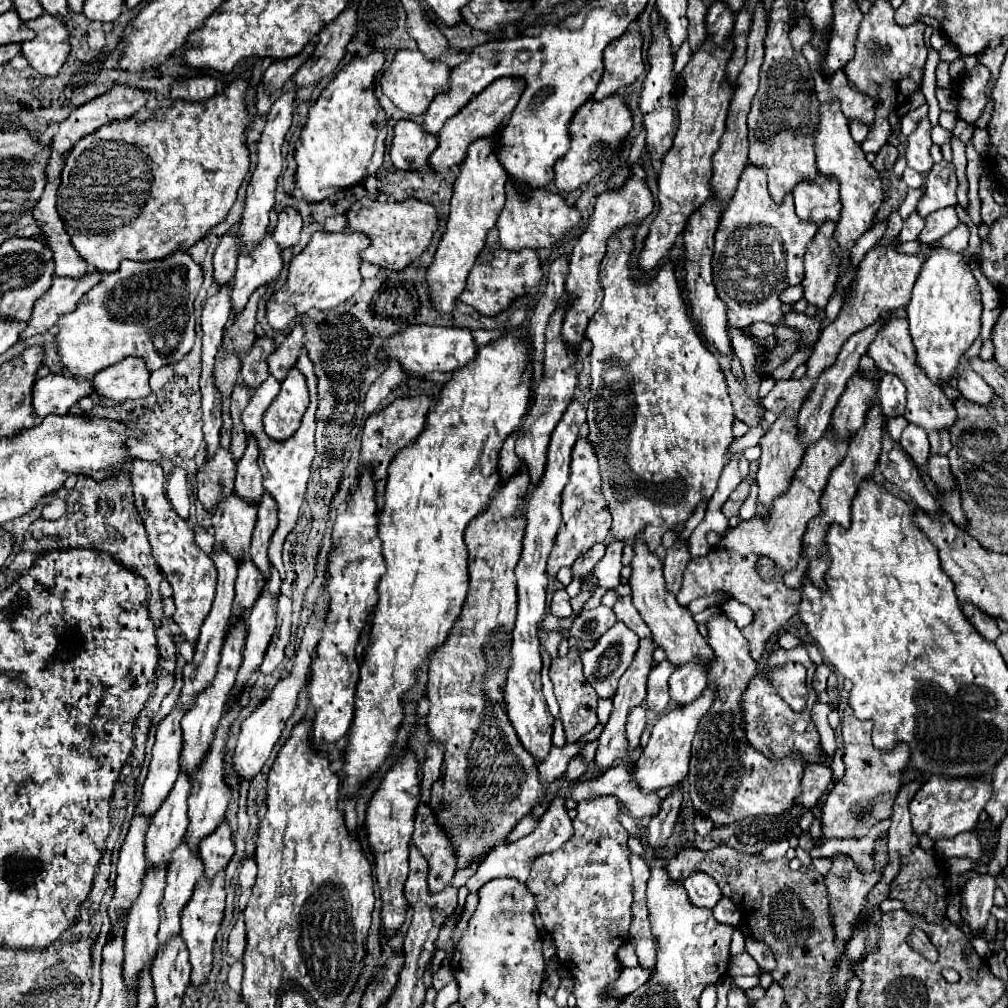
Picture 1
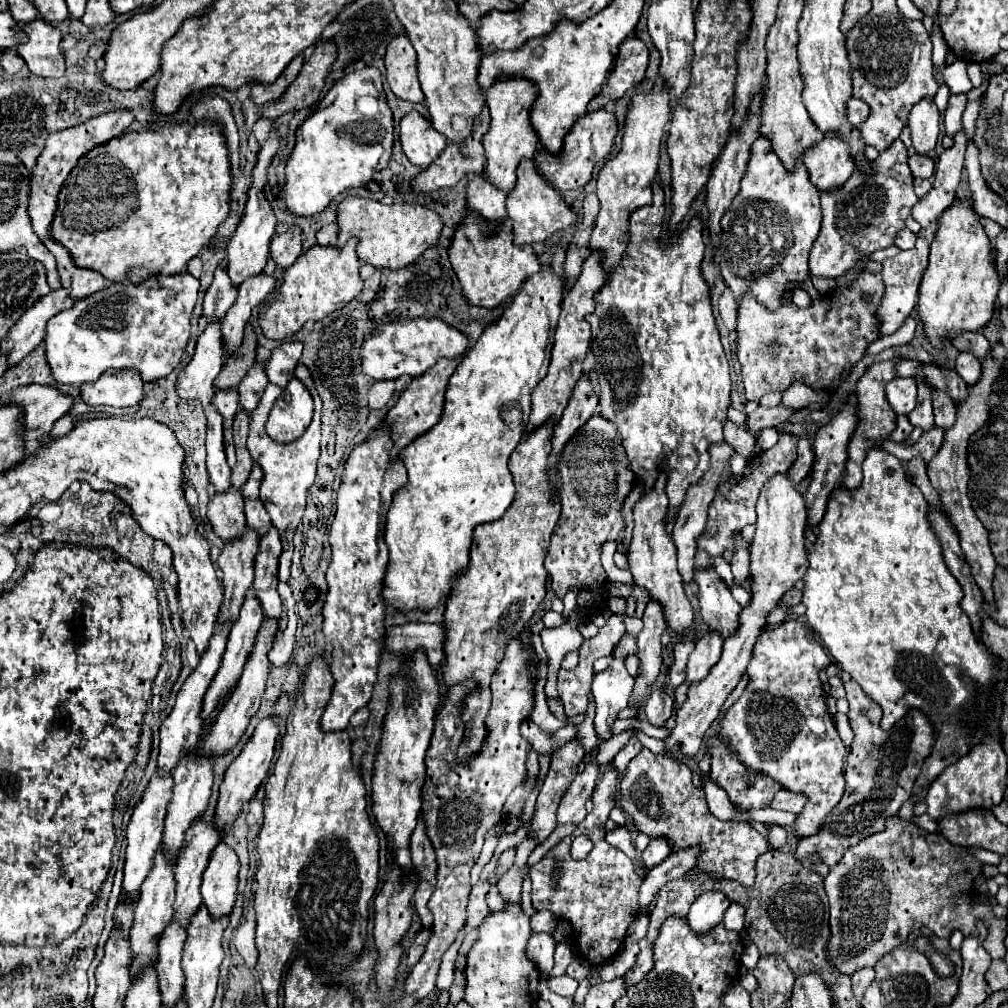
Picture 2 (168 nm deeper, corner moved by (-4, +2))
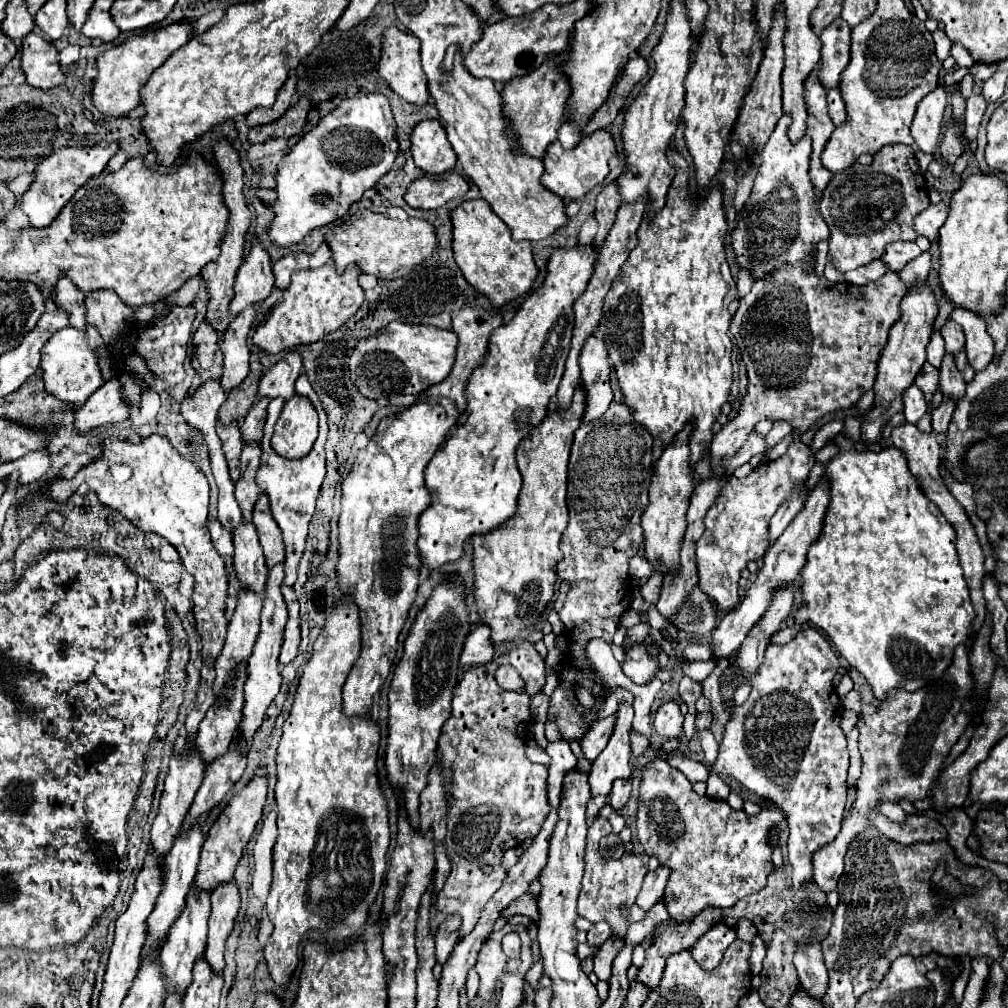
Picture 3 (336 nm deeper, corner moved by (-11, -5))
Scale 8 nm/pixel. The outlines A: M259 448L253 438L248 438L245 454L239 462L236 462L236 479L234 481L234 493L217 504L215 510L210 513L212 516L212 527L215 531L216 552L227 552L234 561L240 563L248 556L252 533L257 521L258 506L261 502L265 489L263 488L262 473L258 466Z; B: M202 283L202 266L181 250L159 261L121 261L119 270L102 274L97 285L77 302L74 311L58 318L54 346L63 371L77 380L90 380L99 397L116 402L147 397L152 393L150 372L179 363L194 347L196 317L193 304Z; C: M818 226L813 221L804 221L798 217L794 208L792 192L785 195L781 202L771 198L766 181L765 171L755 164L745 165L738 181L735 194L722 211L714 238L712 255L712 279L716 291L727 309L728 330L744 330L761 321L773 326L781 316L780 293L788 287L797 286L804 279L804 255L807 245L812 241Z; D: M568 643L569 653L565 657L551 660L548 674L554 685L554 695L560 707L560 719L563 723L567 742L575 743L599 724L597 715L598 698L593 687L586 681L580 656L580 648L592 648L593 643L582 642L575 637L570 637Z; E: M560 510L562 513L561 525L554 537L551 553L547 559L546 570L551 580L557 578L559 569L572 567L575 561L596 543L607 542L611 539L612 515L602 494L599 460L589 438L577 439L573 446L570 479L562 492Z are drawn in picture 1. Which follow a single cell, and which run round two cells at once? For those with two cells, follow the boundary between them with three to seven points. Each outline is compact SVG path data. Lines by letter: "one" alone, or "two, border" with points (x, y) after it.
A: two, border (234, 491), (243, 500), (247, 500), (257, 506)
B: two, border (149, 372), (139, 357), (126, 356), (107, 368), (100, 370), (91, 380)
C: one
D: one
E: one

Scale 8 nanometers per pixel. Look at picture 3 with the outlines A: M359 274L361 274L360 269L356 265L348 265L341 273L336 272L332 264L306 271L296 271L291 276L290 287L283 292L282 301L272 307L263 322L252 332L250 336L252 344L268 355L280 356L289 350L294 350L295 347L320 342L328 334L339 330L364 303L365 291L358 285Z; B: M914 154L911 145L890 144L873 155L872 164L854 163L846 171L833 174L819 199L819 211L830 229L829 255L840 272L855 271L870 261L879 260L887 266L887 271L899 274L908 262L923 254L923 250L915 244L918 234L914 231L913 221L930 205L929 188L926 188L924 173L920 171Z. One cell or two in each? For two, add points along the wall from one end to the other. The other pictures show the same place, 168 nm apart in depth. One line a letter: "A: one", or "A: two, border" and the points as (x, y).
A: one
B: two, border (914, 241), (891, 241), (884, 248), (879, 259)

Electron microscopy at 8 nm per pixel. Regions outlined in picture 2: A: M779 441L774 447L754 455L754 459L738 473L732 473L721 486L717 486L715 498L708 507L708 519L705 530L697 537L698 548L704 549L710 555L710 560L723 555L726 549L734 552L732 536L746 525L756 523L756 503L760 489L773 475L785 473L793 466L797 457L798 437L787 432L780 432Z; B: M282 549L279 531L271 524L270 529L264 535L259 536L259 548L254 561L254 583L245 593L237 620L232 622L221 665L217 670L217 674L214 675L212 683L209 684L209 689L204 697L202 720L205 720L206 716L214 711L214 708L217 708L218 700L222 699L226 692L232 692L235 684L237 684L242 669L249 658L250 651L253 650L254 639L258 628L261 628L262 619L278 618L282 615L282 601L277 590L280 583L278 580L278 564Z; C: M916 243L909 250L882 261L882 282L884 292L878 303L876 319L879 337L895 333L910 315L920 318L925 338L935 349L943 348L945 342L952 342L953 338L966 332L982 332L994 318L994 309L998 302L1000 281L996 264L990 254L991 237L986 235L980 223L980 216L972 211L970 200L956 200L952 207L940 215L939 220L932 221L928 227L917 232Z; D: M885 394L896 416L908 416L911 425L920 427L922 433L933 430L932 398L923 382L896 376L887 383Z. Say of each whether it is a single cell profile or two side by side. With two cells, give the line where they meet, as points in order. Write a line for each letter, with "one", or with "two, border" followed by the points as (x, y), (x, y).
A: one
B: two, border (252, 586), (259, 602), (264, 617)
C: two, border (938, 220), (938, 229), (930, 243), (927, 264), (920, 278), (915, 312)
D: two, border (917, 382), (916, 403), (908, 413), (908, 416)

